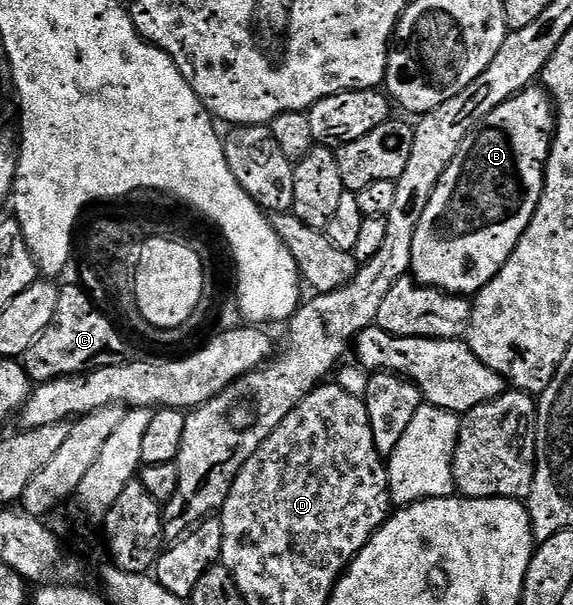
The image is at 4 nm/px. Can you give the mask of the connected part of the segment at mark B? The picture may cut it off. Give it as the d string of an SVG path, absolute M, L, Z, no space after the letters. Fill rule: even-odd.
M531 85L504 101L504 105L492 109L488 117L470 130L468 137L464 137L464 145L460 145L448 169L444 169L444 177L440 177L432 201L428 201L428 209L424 209L424 217L420 217L420 225L416 227L410 262L410 275L416 282L450 295L473 297L492 281L492 277L496 277L496 273L500 273L524 229L528 229L536 205L540 205L555 122L556 108L549 91Z

